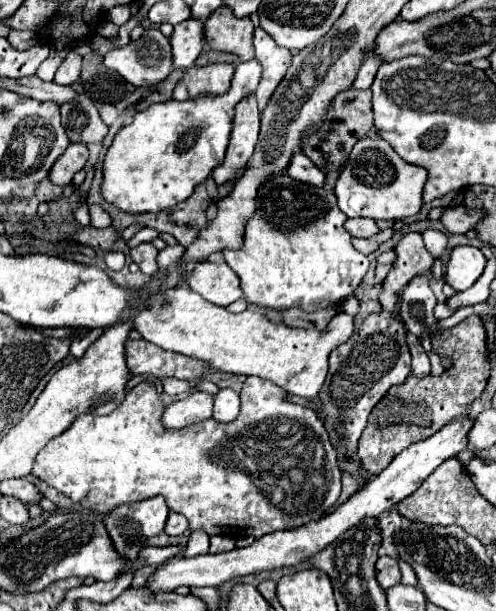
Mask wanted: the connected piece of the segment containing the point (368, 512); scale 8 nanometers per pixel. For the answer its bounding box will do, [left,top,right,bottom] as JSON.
[147,415,473,593]

